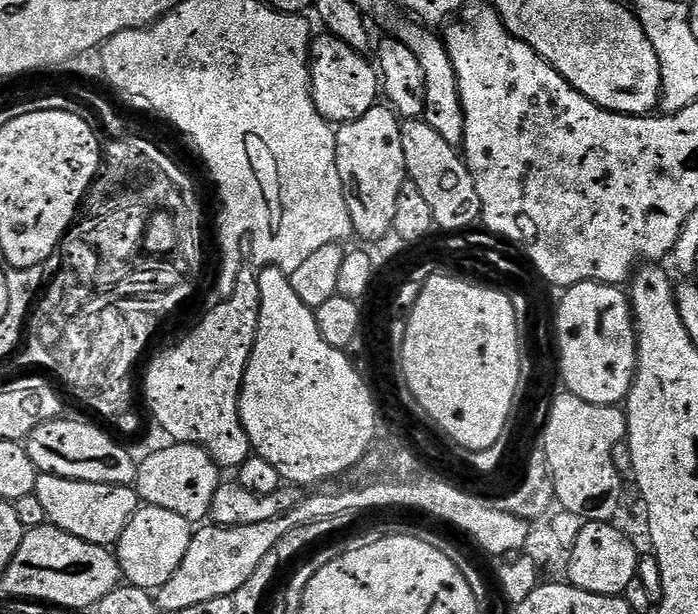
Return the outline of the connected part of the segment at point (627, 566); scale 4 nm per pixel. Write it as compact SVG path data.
M594 520L584 522L581 534L567 553L567 583L599 596L623 596L630 580L638 576L641 553L636 552L632 540L624 532L616 529L612 522Z

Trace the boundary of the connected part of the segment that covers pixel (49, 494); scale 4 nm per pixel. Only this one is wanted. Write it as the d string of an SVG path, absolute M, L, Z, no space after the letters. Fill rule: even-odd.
M49 472L38 478L35 493L46 509L48 523L66 530L66 534L74 534L74 538L82 538L82 542L105 546L115 545L126 530L130 518L142 504L135 487L126 484L78 482Z

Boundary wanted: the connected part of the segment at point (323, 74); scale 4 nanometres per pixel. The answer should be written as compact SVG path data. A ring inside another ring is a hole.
M321 34L313 39L308 54L308 69L314 106L318 114L322 114L322 118L333 126L349 124L352 120L362 118L362 114L377 107L381 99L382 81L377 65L365 53L356 52L338 38Z

